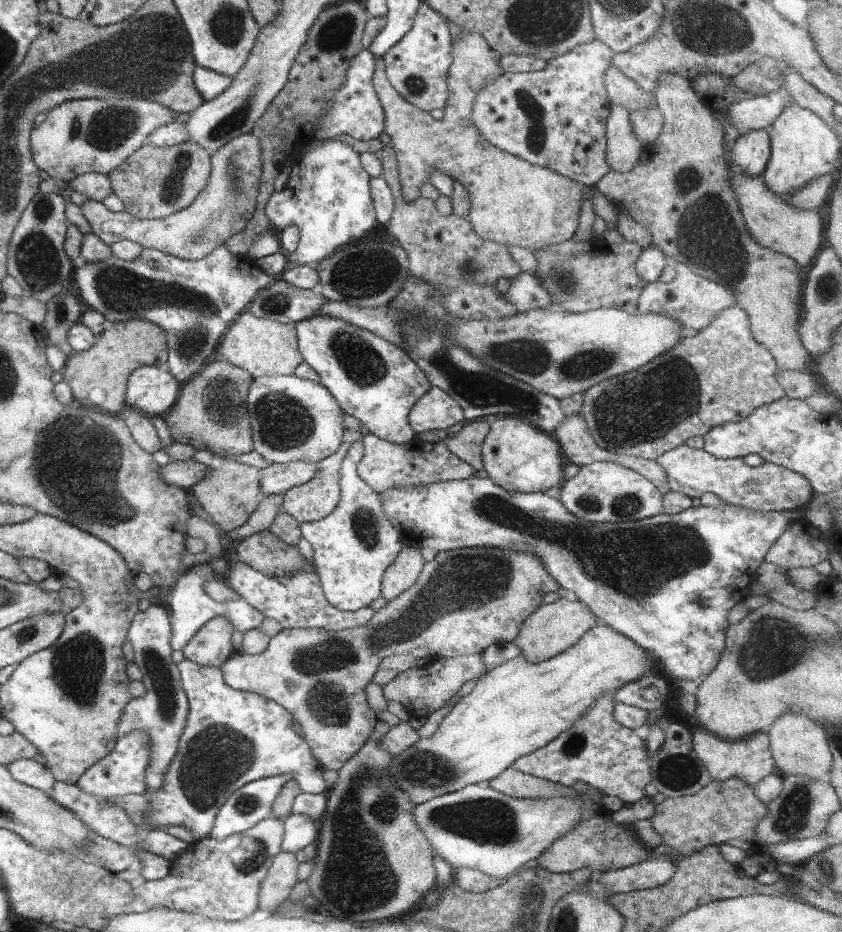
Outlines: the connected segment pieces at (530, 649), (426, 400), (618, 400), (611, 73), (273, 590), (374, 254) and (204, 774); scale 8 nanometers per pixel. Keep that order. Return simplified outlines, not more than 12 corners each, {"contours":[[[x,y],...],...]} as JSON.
{"contours":[[[560,598],[528,616],[513,644],[540,663],[600,621]],[[440,388],[412,408],[416,435],[465,421],[463,409]],[[747,313],[592,386],[600,449],[654,461],[784,398]],[[616,66],[603,82],[611,107],[630,114],[655,104],[654,93],[641,90]],[[242,562],[222,582],[283,629],[340,633],[370,606],[340,611],[315,571],[267,576]],[[384,225],[315,266],[324,298],[384,307],[409,280]],[[177,664],[189,712],[156,830],[212,831],[251,781],[292,775],[325,794],[324,768],[276,702]]]}

